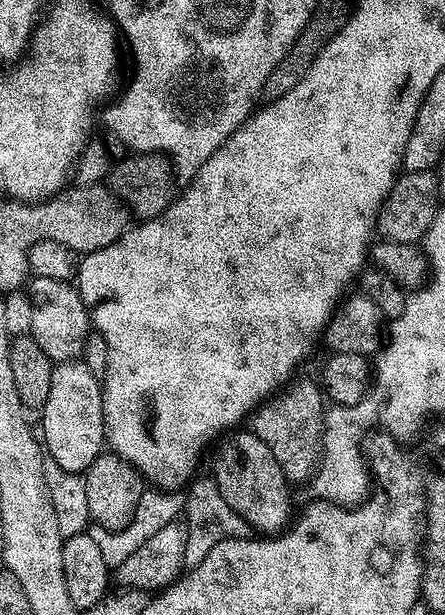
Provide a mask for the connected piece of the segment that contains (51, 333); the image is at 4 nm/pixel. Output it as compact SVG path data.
M34 277L29 283L29 294L33 305L31 338L37 341L37 345L41 345L41 349L45 349L47 356L56 364L64 363L67 360L78 360L89 332L89 308L83 304L78 286L72 285L68 281L53 281L53 277Z

